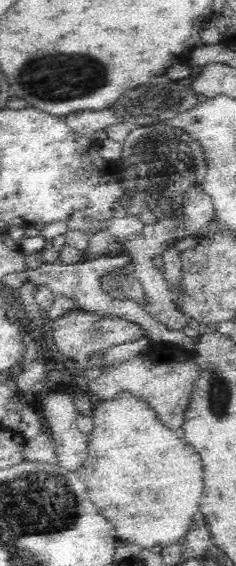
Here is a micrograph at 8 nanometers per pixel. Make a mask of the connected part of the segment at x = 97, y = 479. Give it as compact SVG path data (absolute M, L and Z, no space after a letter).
M122 393L112 402L95 402L92 418L88 459L80 473L94 507L116 527L120 541L130 541L140 549L180 543L194 526L192 519L202 495L200 459L196 459L196 451L192 451L179 431L166 427L152 409L129 393Z

